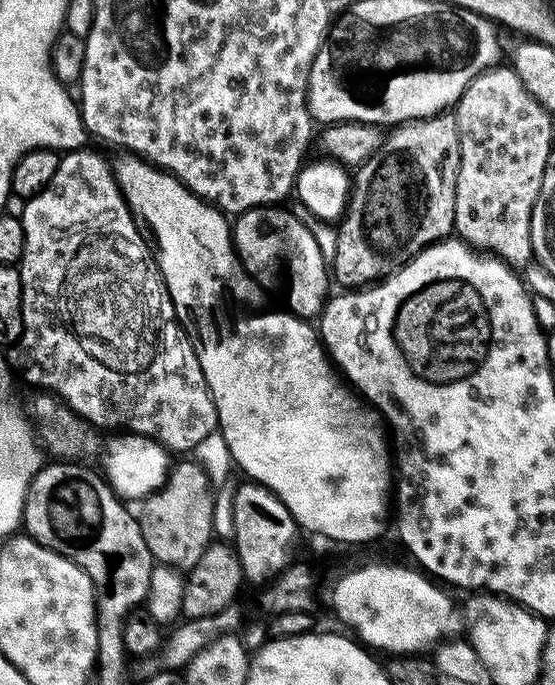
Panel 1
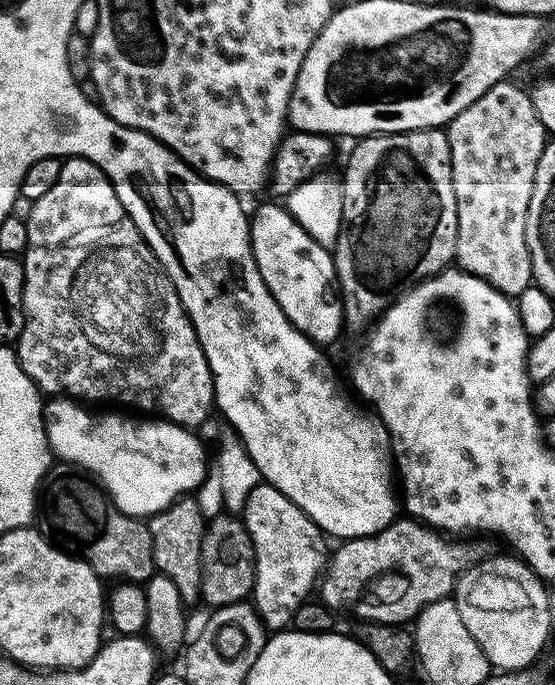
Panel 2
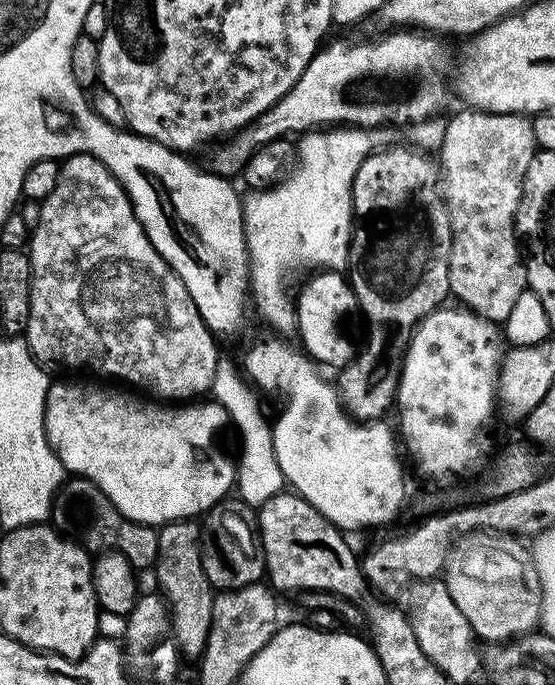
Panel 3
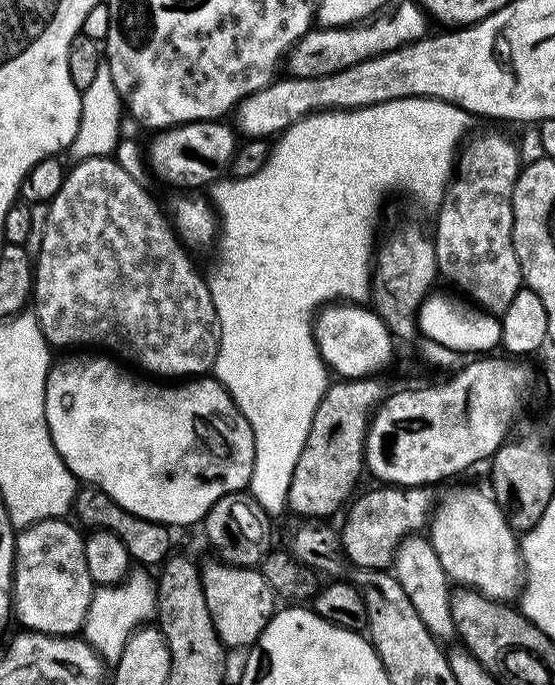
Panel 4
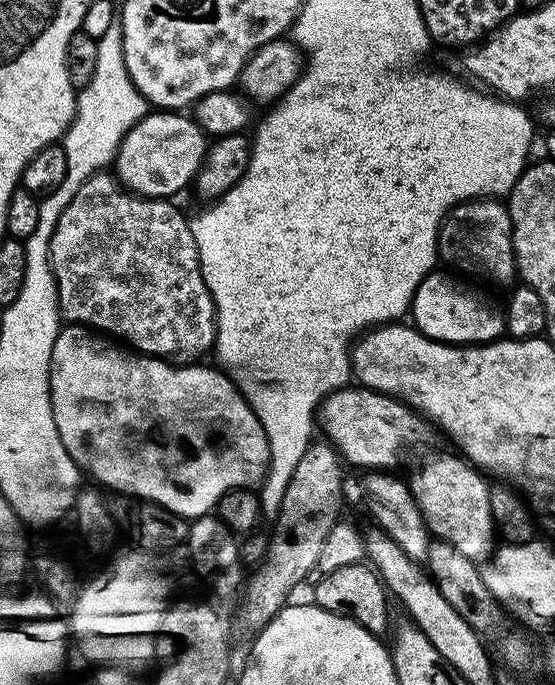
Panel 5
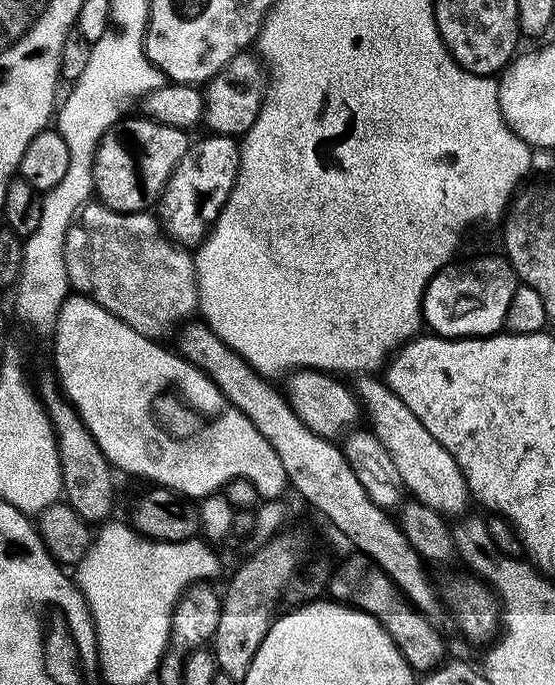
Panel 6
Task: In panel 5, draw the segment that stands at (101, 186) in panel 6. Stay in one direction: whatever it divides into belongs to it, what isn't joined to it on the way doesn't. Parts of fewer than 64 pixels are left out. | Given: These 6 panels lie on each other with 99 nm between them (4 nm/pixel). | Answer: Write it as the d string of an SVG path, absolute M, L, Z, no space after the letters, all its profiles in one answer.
M152 110L142 119L135 121L128 133L120 139L114 161L114 175L129 192L137 196L146 196L150 200L176 198L184 187L191 185L204 165L204 156L208 153L210 140L203 128L191 115L180 110Z

